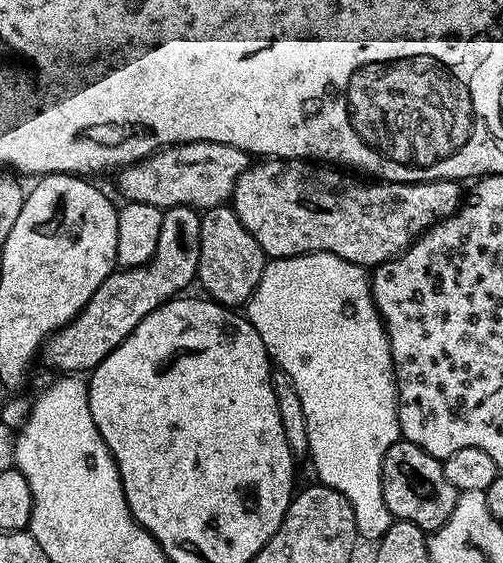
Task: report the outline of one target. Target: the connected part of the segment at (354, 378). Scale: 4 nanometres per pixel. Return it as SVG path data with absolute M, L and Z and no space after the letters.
M331 253L275 257L267 260L260 283L244 306L244 316L256 327L256 335L260 335L271 362L284 370L296 386L296 395L300 395L304 406L304 419L308 419L308 461L318 472L317 480L348 499L359 538L363 542L378 542L392 520L382 490L384 451L400 440L400 434L390 340L370 294L367 270Z

